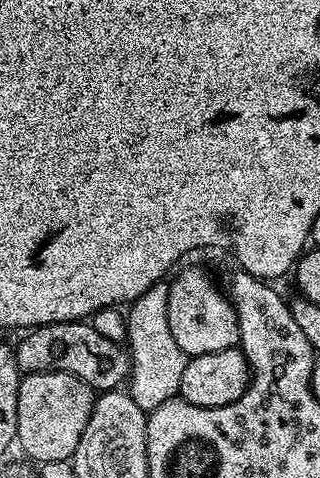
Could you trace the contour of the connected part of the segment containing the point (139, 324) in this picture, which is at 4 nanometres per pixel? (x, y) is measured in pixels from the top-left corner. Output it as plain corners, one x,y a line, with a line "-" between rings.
156,284
149,288
149,292
130,303
125,315
125,346
131,356
129,393
138,408
150,412
165,404
165,400
178,395
181,372
185,372
189,355
181,352
177,340
173,340
173,331
169,328
169,292
166,285

